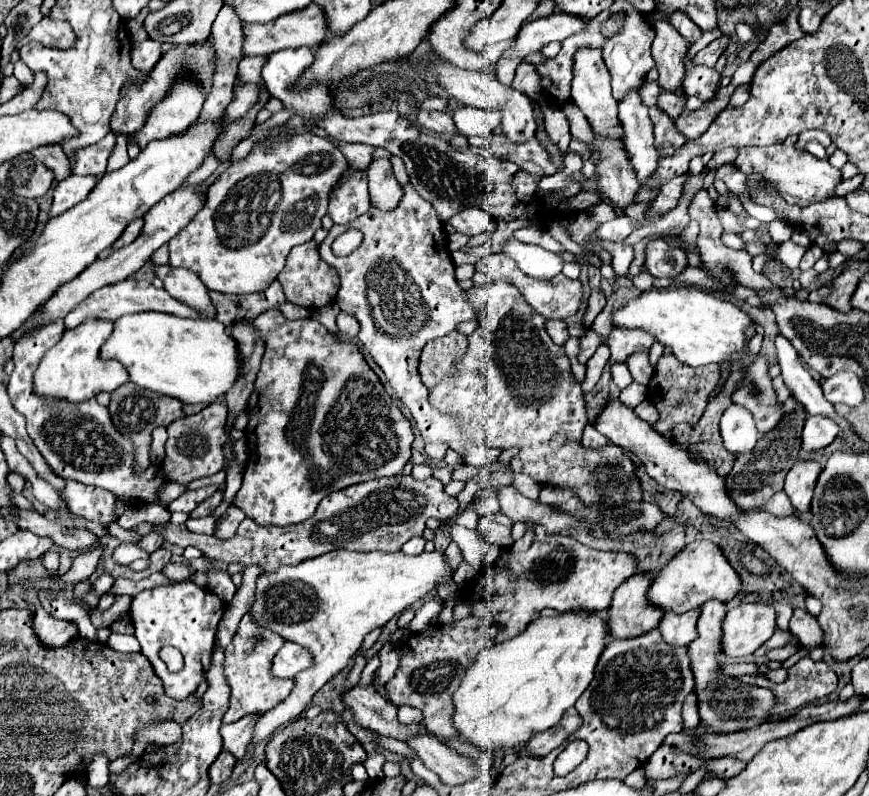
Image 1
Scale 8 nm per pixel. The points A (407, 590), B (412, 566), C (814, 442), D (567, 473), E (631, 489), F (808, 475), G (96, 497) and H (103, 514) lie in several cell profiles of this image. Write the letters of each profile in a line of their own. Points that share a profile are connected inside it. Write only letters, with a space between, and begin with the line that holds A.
A B
C
D E
F
G H

